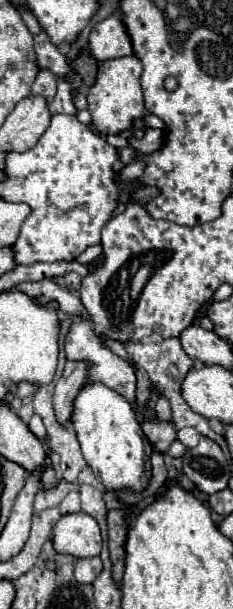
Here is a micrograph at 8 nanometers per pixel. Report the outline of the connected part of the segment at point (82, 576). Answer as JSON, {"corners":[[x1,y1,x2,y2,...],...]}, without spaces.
{"corners":[[89,557,89,559,79,559,75,565,75,579,79,583,93,583,95,577,101,573,101,559,99,557]]}

